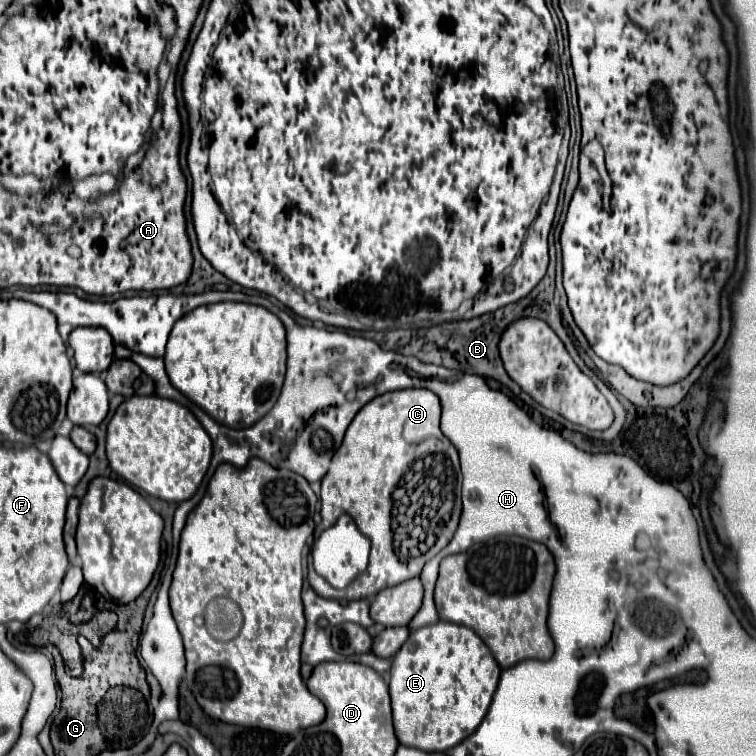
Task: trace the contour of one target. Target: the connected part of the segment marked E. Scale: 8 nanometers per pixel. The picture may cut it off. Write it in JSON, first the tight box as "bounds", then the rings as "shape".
{"bounds":[390,620,502,752],"shape":[[[438,620],[432,626],[414,630],[404,646],[396,652],[390,670],[390,696],[392,696],[392,716],[394,728],[400,744],[416,746],[428,752],[448,750],[468,738],[482,722],[492,702],[494,690],[498,686],[502,668],[496,658],[482,642],[482,638],[468,626]]]}

